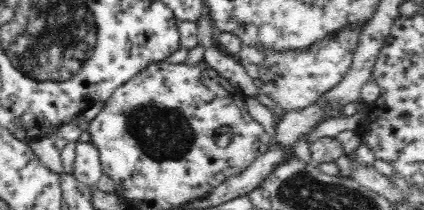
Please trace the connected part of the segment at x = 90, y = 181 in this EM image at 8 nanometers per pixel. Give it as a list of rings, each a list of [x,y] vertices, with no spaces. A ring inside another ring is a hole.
[[[77,141],[75,150],[73,175],[77,180],[94,188],[95,184],[100,181],[100,177],[104,175],[100,162],[100,151],[91,141]]]

